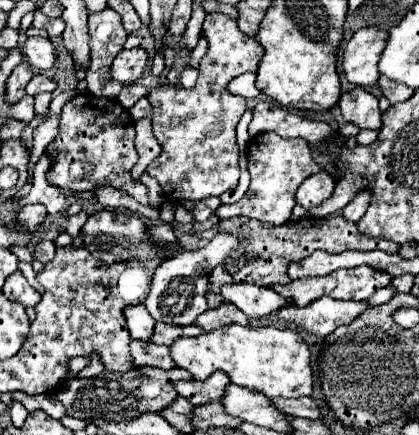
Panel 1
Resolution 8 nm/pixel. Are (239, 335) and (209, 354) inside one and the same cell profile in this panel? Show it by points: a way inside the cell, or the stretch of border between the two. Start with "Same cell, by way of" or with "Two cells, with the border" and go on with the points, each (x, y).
Same cell, by way of (228, 349), (210, 355)

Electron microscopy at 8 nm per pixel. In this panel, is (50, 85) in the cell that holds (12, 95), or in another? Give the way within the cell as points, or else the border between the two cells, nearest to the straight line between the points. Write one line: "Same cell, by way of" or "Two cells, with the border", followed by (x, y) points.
Two cells, with the border (26, 94), (27, 84), (33, 79), (34, 73), (36, 71)

